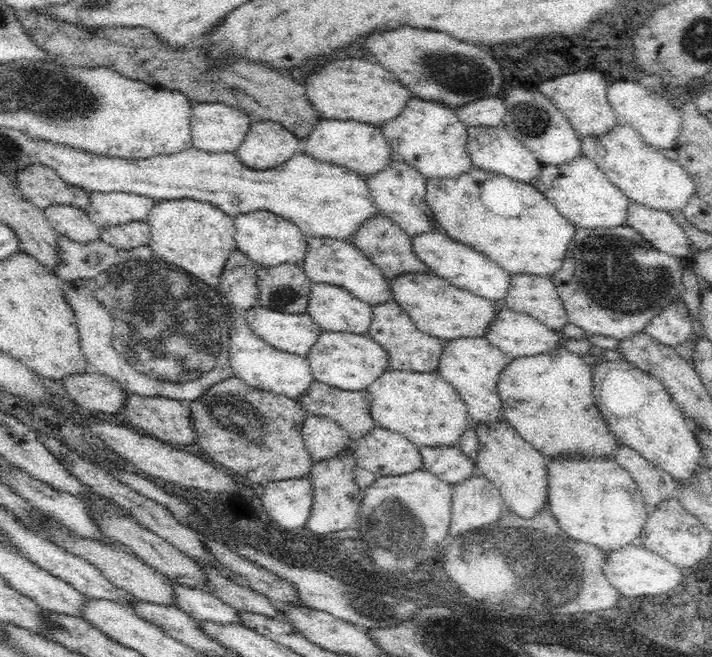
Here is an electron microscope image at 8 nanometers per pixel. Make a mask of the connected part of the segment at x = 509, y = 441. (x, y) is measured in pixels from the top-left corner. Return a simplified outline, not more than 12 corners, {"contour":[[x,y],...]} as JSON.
{"contour":[[502,420],[472,424],[477,472],[505,509],[548,504],[549,460]]}

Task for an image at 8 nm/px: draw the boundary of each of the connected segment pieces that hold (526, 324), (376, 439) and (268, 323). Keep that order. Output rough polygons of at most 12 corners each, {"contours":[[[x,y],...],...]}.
{"contours":[[[504,302],[486,335],[513,359],[552,352],[565,340]],[[378,426],[355,441],[356,465],[378,477],[424,468],[419,447]],[[256,306],[244,314],[261,340],[307,357],[323,331],[307,313]]]}

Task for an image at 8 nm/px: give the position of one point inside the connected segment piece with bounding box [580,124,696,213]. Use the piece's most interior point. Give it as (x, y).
(648, 177)

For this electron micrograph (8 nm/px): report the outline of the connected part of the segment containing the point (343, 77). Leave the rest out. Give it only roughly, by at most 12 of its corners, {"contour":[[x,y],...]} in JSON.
{"contour":[[362,58],[326,64],[306,94],[322,118],[375,127],[416,97]]}

